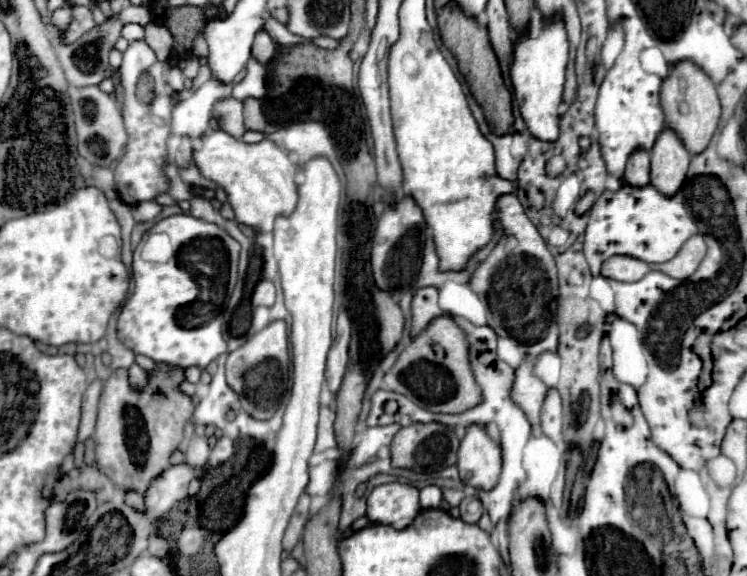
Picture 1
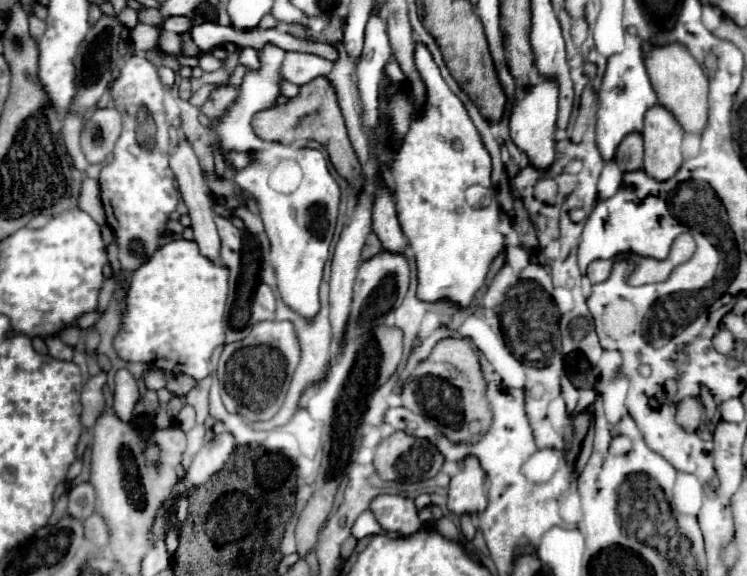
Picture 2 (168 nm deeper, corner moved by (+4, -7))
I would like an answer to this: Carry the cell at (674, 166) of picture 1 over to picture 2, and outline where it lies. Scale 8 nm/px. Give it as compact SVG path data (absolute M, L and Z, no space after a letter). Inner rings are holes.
M656 104L646 112L642 138L644 172L658 182L666 182L680 170L684 162L680 150L684 130L680 128L680 124L676 124L674 116L666 108L660 108Z

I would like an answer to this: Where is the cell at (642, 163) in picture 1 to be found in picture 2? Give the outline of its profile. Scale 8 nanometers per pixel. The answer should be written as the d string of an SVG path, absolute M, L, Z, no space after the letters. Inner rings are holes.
M632 134L624 138L624 144L620 144L618 152L616 152L616 164L622 172L636 172L642 170L642 136L640 134Z

